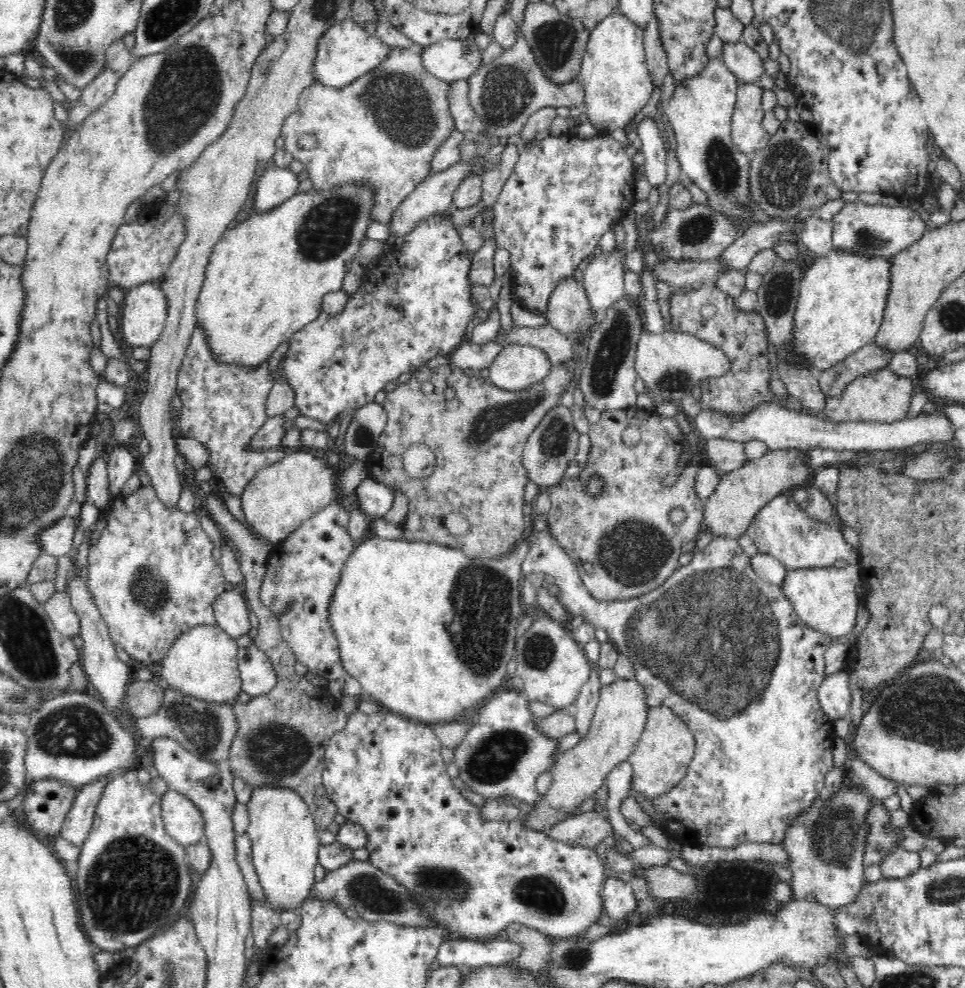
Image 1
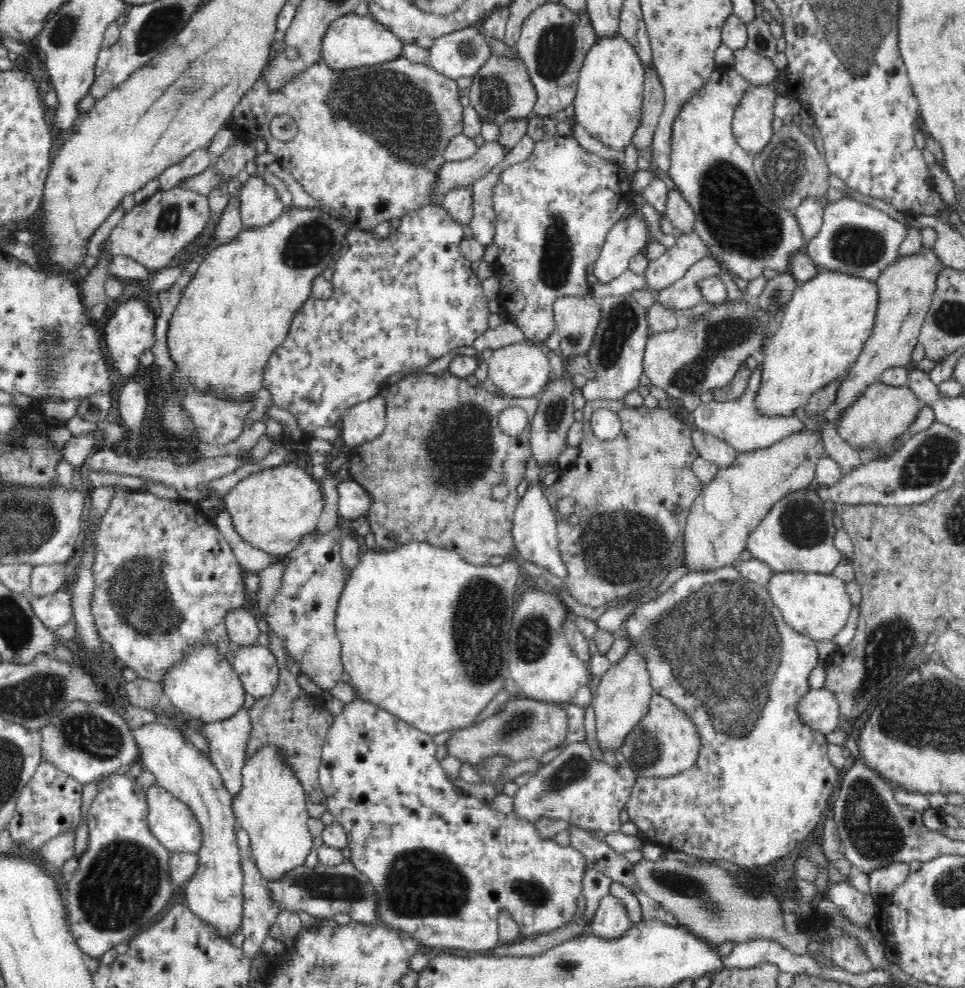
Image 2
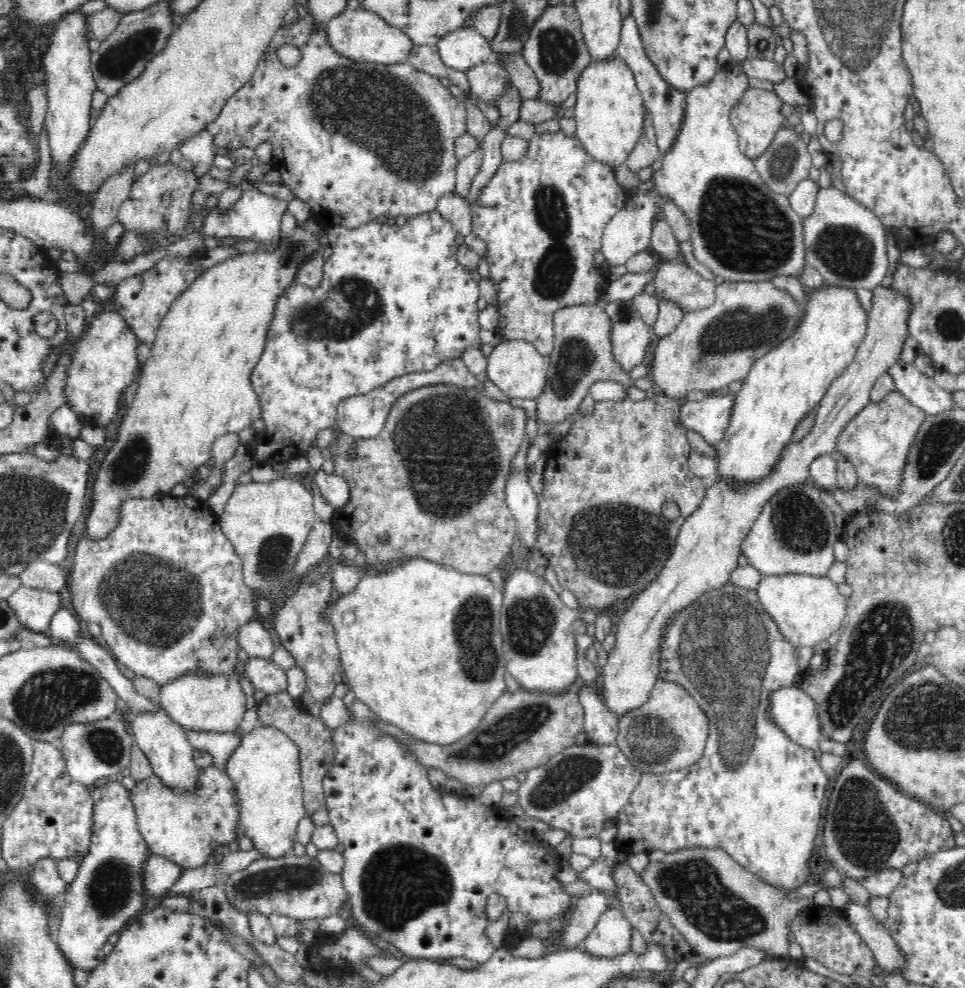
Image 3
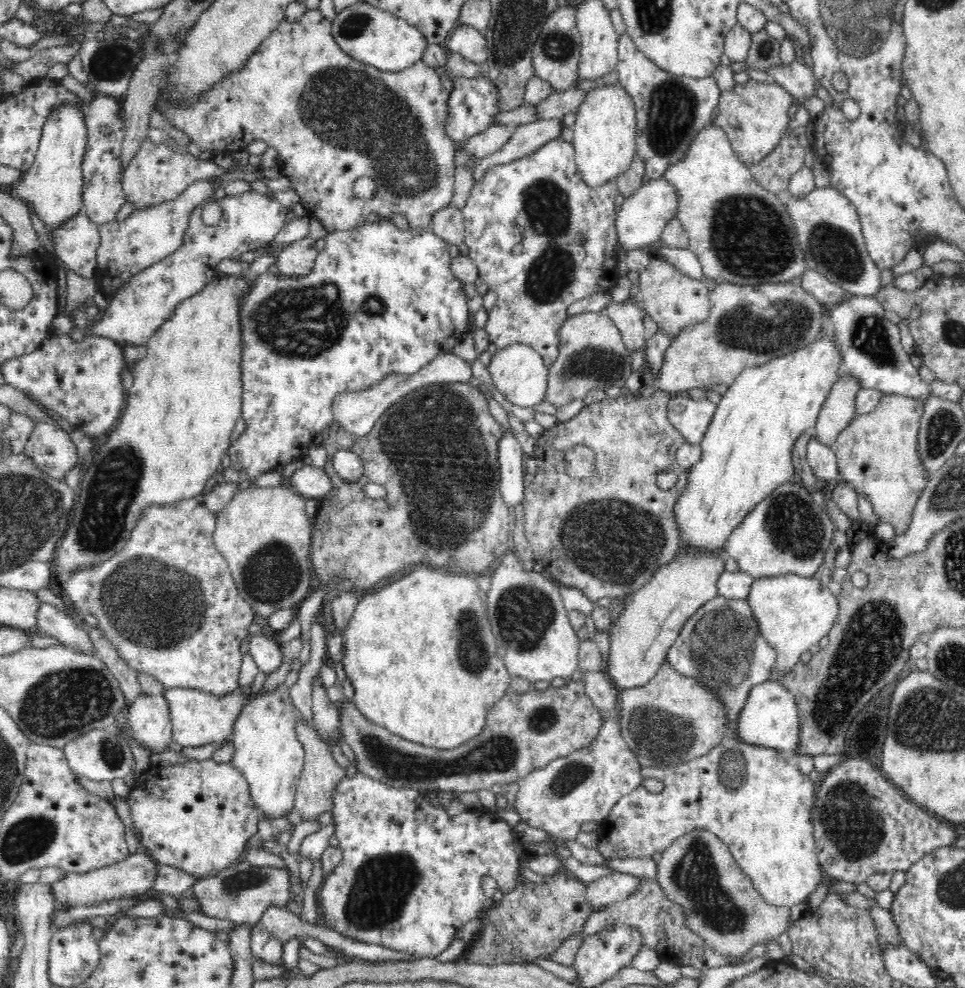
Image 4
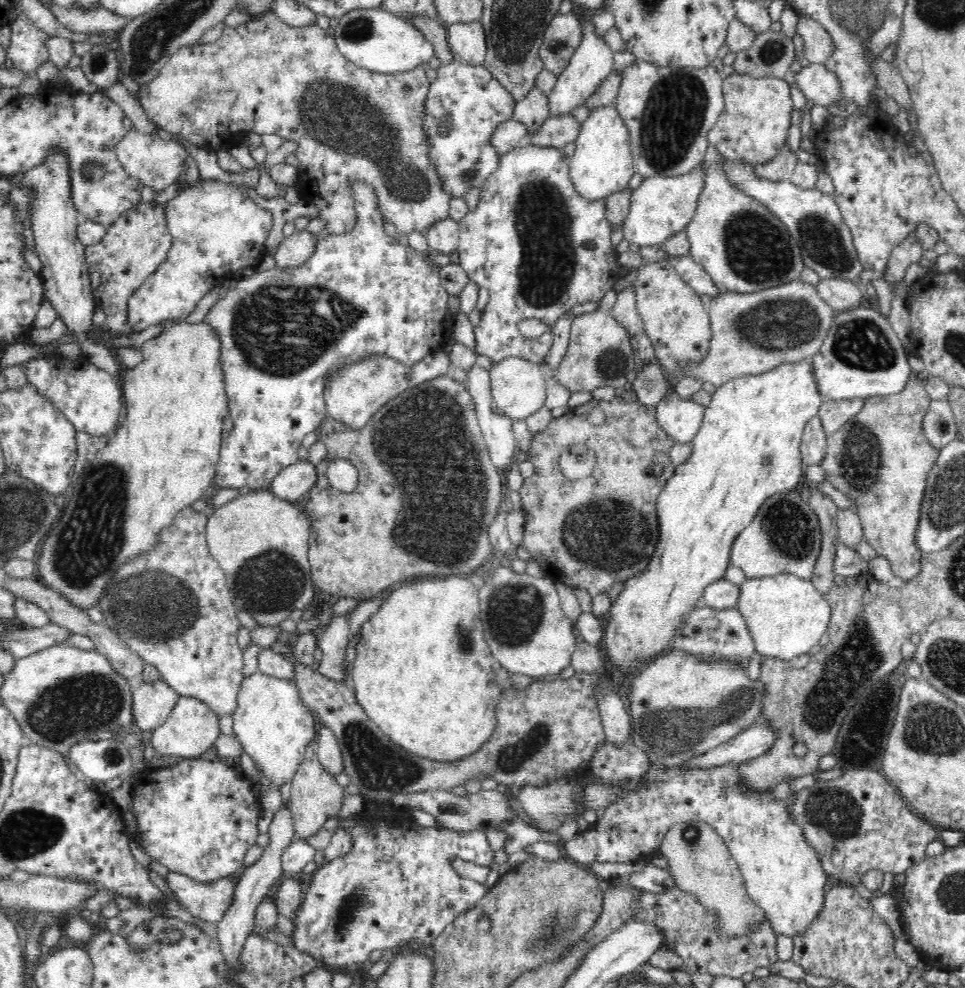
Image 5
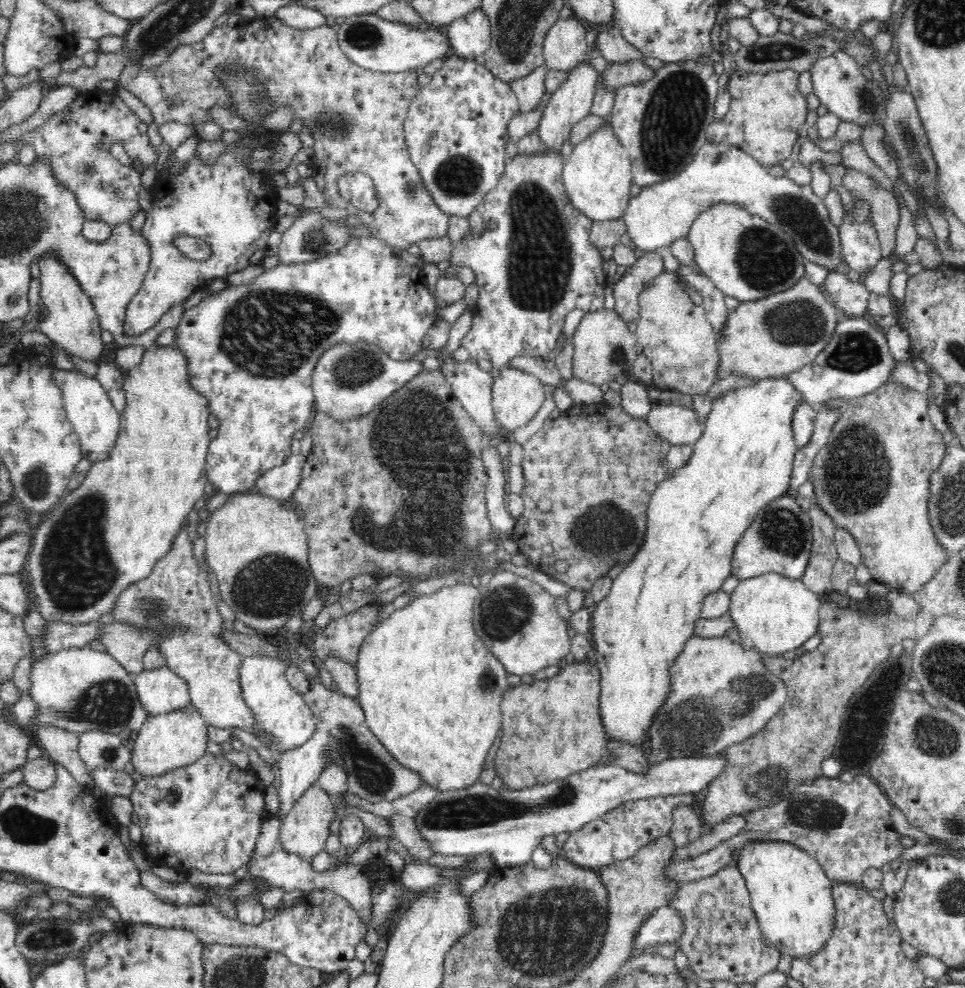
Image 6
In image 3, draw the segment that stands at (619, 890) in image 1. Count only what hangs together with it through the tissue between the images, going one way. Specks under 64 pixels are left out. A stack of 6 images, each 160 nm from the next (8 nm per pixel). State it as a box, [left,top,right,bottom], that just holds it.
[582,906,633,958]

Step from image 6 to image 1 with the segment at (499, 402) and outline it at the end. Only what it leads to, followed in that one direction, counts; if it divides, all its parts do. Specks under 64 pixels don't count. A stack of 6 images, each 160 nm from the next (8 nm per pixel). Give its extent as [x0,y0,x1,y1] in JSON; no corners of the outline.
[488,344,551,391]

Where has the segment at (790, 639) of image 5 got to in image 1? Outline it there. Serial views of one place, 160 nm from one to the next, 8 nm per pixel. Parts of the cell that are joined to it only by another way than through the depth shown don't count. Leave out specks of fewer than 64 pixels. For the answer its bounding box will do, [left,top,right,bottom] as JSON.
[781,563,863,640]

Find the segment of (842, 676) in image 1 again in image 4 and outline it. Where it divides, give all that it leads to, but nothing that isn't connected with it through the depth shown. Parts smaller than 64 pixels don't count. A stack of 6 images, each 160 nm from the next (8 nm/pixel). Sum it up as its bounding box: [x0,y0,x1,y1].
[735,680,798,755]

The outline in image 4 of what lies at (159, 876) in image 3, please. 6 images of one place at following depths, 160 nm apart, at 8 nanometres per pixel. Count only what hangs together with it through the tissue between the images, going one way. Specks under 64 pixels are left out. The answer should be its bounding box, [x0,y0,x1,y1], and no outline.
[49,854,156,909]

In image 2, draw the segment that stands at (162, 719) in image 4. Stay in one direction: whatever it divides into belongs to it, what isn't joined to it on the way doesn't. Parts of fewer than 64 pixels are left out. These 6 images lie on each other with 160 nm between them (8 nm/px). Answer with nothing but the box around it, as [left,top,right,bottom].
[132,723,244,941]

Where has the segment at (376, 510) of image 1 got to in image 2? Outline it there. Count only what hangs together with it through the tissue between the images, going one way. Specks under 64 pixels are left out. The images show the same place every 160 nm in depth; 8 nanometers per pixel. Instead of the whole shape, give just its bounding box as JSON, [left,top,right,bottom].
[338,480,373,525]

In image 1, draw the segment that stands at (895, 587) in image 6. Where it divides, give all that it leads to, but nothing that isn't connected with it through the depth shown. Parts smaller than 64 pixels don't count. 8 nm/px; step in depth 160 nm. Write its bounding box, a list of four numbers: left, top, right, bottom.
[823,367,915,423]

